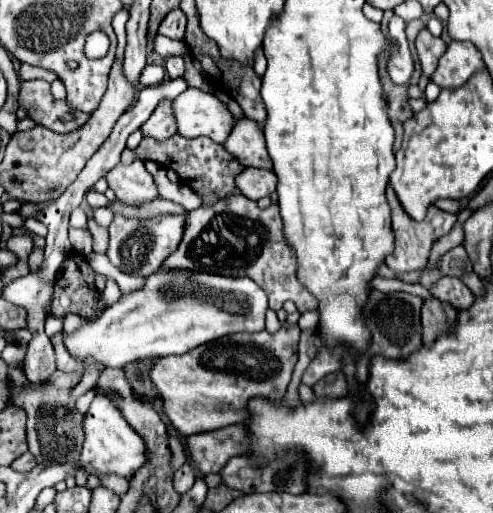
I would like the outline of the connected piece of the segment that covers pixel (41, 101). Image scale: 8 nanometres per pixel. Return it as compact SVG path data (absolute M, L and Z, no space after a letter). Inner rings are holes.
M24 81L20 85L18 103L26 109L28 117L56 133L70 133L88 121L88 113L68 107L68 101L56 101L50 95L50 83Z

